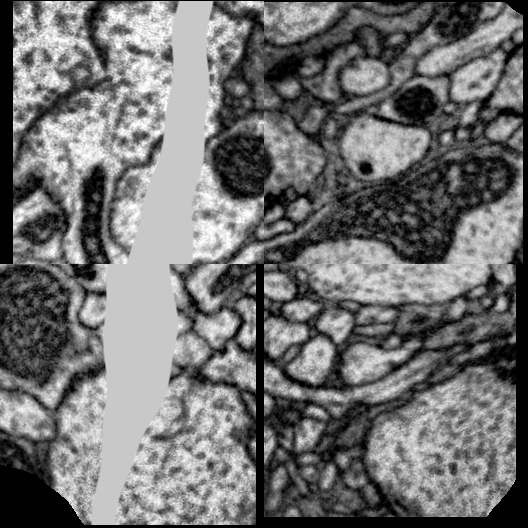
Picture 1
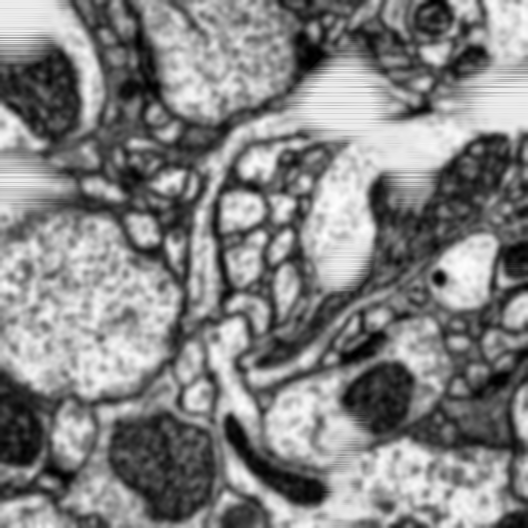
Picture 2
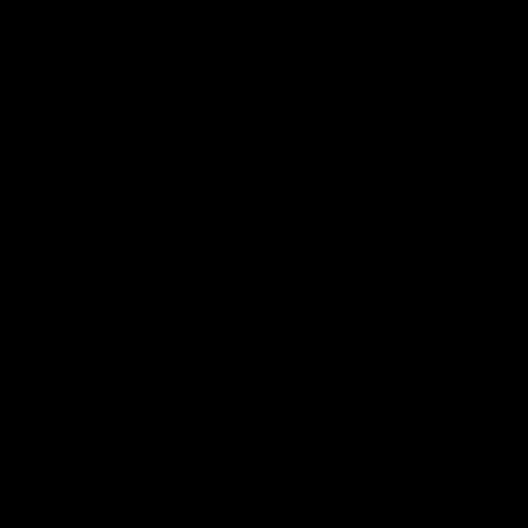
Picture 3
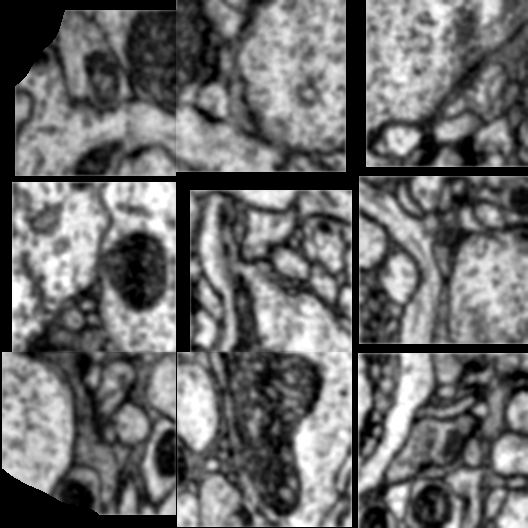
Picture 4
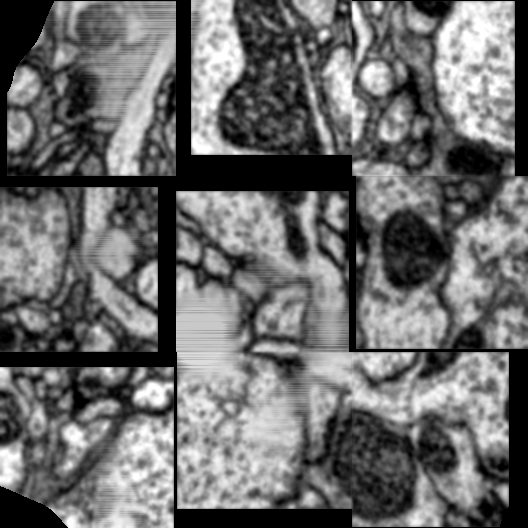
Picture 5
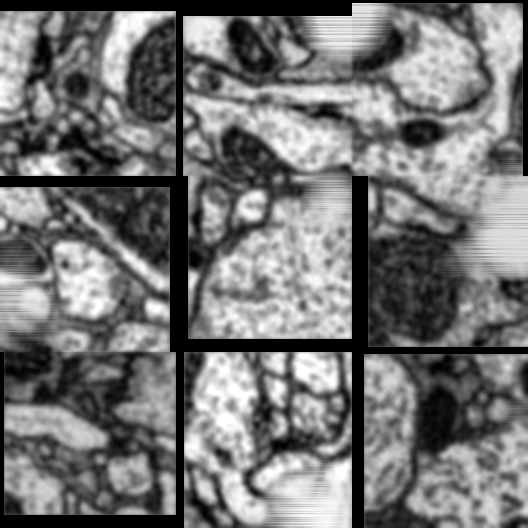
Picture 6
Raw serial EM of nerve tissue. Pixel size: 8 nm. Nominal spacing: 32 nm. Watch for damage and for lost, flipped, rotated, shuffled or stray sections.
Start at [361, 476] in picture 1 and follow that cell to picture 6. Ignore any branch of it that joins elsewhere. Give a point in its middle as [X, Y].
[43, 108]

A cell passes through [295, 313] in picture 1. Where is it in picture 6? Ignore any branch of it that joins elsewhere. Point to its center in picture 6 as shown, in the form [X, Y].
[275, 391]

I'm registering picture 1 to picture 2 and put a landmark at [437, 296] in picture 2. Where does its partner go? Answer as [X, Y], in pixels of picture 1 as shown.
[348, 161]

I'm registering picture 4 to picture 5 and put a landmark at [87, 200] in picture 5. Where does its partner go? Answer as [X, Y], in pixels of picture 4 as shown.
[430, 333]

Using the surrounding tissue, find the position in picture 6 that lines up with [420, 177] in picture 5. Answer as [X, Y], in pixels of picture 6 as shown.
[484, 365]

